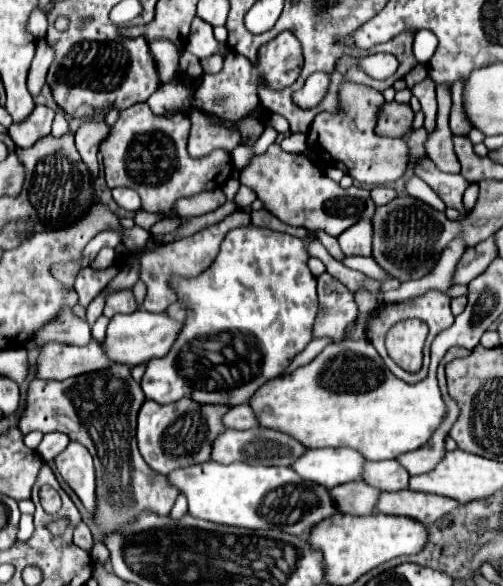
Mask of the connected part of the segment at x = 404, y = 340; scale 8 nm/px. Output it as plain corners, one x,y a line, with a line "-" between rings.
418,319
400,320
388,330
386,348
388,356
406,372
418,372
422,368
422,346
428,334
428,326

